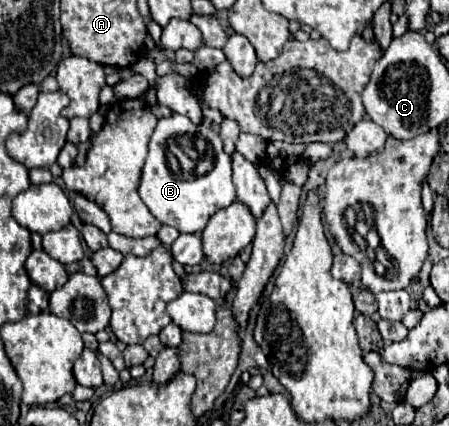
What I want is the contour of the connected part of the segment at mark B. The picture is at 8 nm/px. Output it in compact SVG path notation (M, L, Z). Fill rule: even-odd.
M173 114L171 118L161 118L149 142L149 156L145 160L143 178L139 184L139 196L149 208L149 212L161 224L169 224L179 232L191 232L191 234L201 232L217 210L227 208L231 202L235 202L235 186L231 182L231 158L223 152L223 142L219 134L209 124L195 126L187 116L181 114ZM183 134L203 136L209 146L209 150L197 162L199 166L195 166L189 172L185 172L179 162L171 162L167 158L167 142Z

